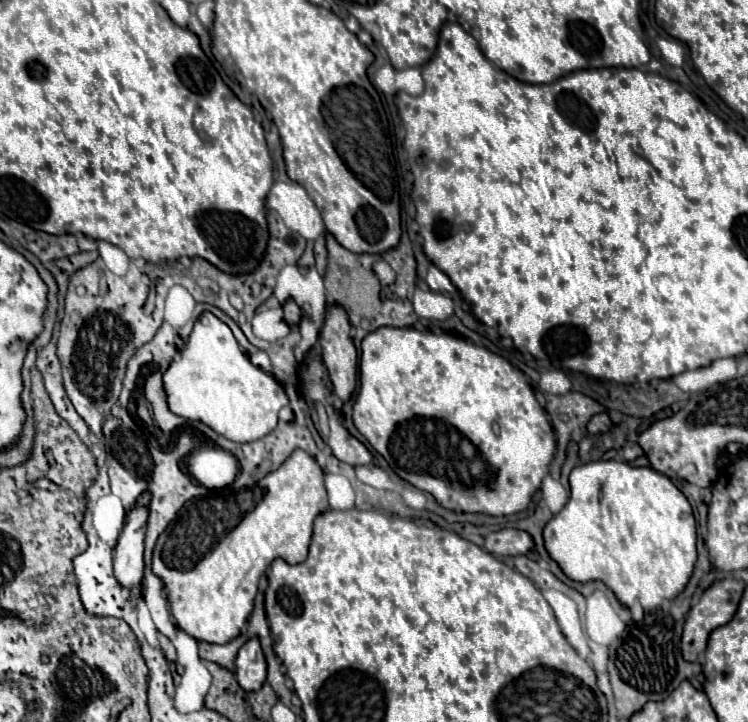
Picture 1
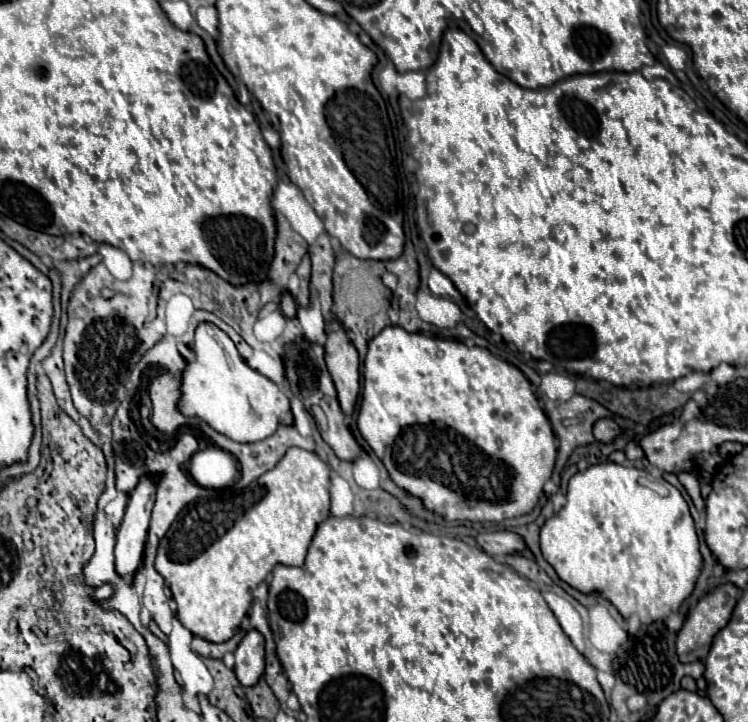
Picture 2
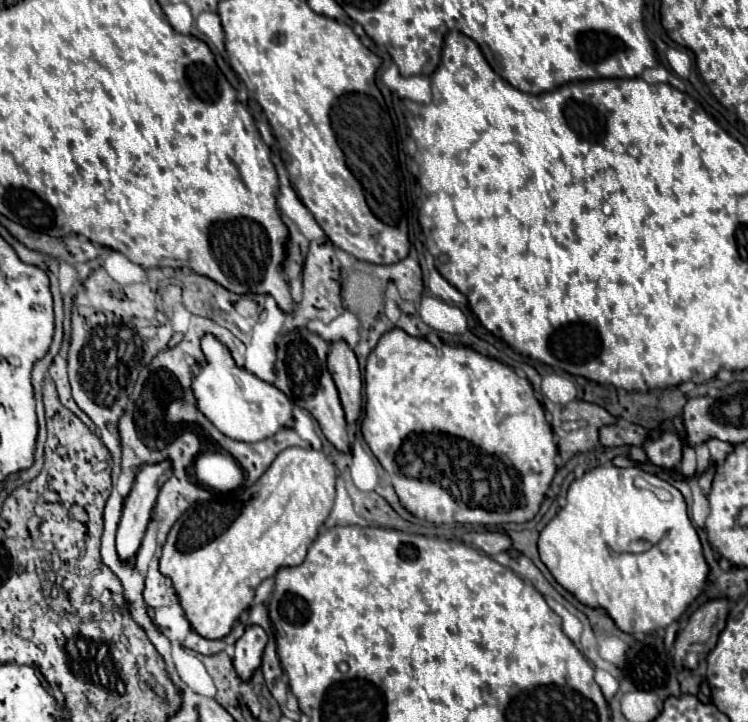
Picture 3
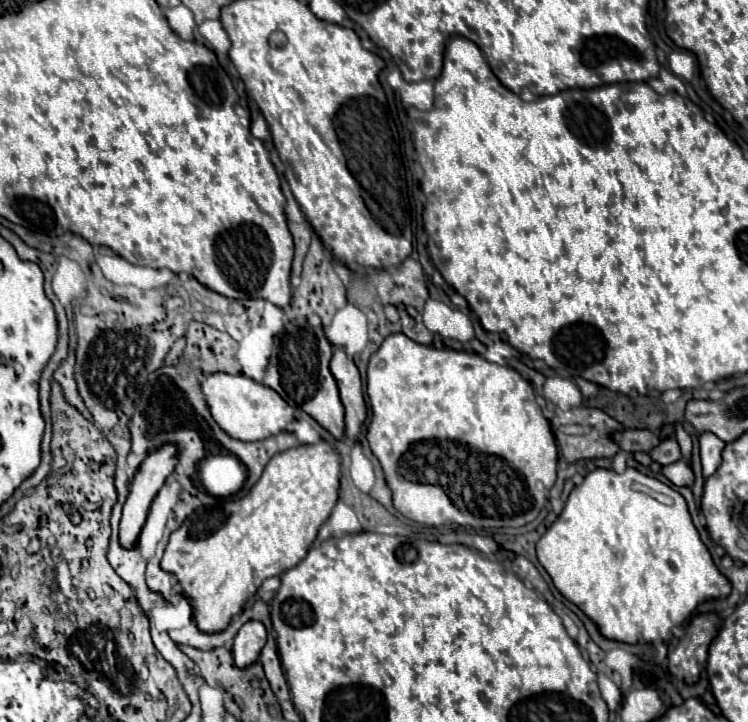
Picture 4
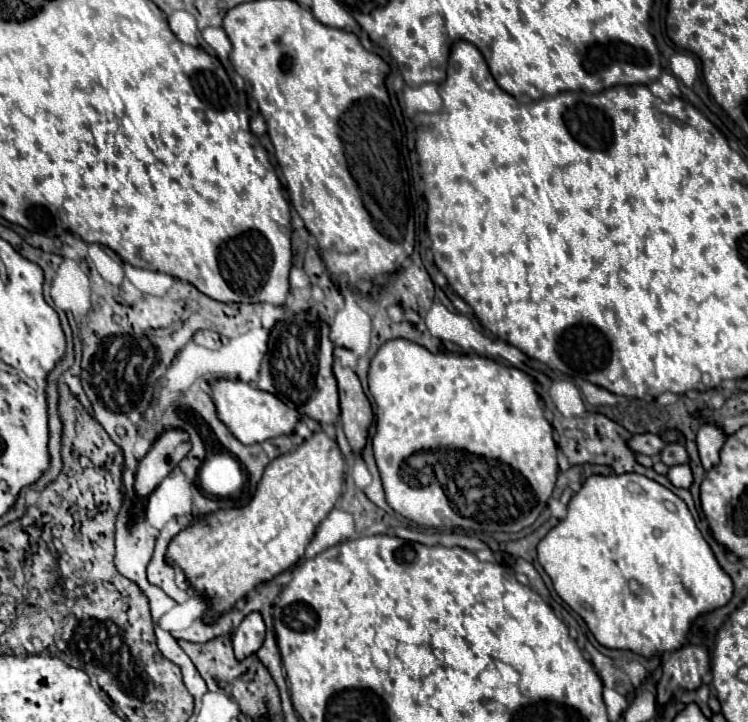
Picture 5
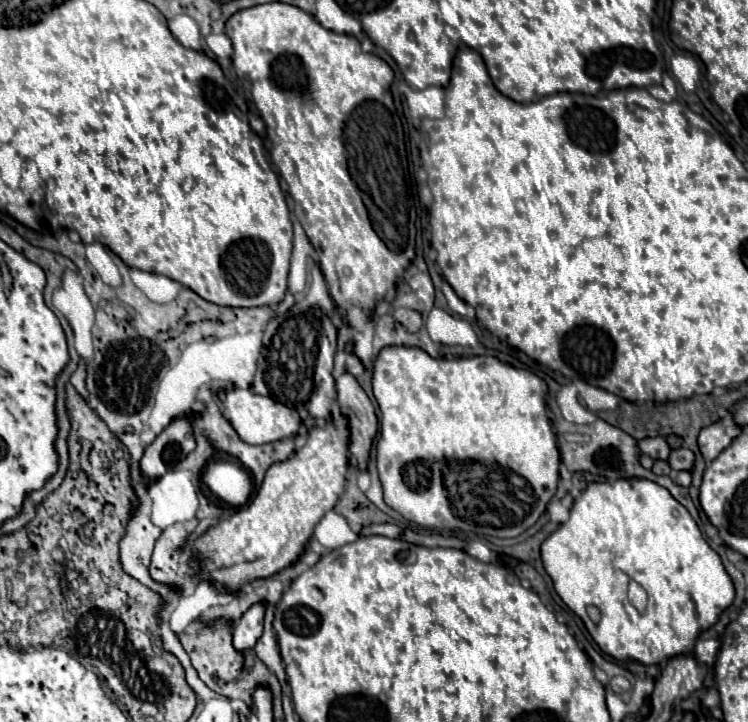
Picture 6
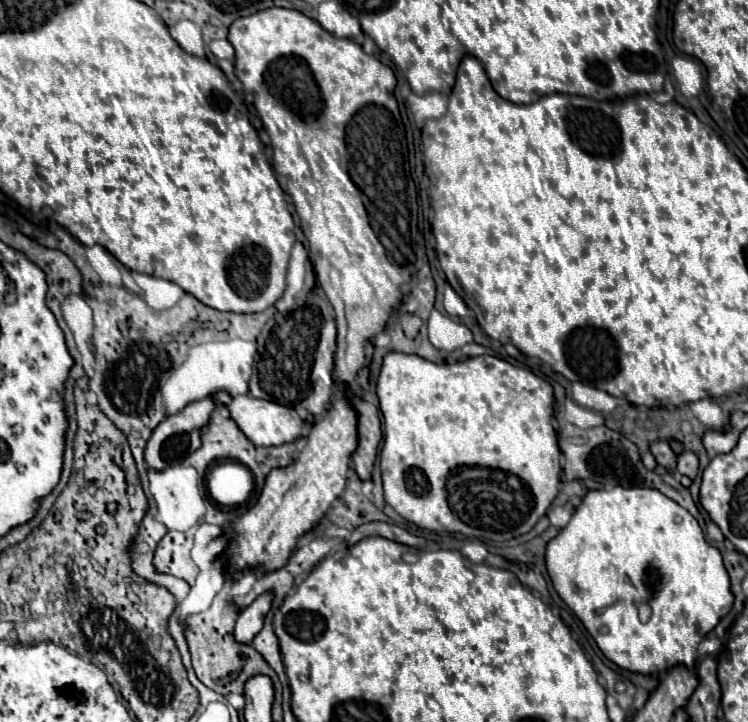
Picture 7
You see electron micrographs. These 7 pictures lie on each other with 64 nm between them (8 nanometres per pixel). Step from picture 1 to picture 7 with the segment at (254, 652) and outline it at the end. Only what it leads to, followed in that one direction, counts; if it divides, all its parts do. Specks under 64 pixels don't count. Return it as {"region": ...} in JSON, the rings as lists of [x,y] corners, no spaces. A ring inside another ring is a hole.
{"region":[[[268,590],[262,596],[258,596],[250,606],[246,606],[236,622],[234,628],[234,636],[240,642],[252,642],[252,638],[260,632],[262,624],[264,624],[264,616],[266,612],[272,608],[272,600],[274,600],[274,592]]]}

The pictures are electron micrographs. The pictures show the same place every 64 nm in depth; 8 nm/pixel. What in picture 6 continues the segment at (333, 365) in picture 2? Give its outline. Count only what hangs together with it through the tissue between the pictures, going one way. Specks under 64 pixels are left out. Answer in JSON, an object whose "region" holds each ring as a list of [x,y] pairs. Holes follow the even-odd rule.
{"region":[[[350,372],[340,374],[336,378],[336,386],[338,386],[340,408],[348,416],[352,428],[350,454],[358,460],[358,468],[366,470],[370,462],[370,450],[378,432],[378,418],[374,404],[370,402],[370,398],[364,394],[364,390]]]}

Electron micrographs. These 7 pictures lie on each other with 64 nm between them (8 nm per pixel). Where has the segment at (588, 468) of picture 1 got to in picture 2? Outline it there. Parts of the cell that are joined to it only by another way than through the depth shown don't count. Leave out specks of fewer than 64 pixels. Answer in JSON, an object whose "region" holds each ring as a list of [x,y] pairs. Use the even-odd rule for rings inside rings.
{"region":[[[614,462],[590,466],[586,472],[574,474],[568,484],[566,506],[546,520],[540,530],[540,550],[544,560],[556,570],[560,580],[582,594],[600,592],[624,620],[638,616],[642,624],[666,620],[692,594],[702,572],[702,554],[694,530],[688,504],[680,490],[664,478],[652,478],[636,466]]]}

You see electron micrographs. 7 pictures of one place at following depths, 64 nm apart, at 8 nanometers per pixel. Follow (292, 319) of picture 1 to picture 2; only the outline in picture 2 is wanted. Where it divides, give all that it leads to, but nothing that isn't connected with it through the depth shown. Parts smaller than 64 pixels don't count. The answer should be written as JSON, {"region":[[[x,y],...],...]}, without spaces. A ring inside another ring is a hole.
{"region":[[[282,292],[282,298],[280,298],[280,310],[286,318],[294,318],[296,316],[296,302],[294,298],[288,294],[288,292]]]}

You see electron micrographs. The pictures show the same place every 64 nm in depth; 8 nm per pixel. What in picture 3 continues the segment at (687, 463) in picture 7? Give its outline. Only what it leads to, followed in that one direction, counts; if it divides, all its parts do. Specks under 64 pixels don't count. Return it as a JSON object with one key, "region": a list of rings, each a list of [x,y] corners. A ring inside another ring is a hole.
{"region":[[[664,432],[660,438],[648,440],[648,444],[644,444],[644,452],[652,464],[676,468],[682,460],[682,442],[676,432]]]}

